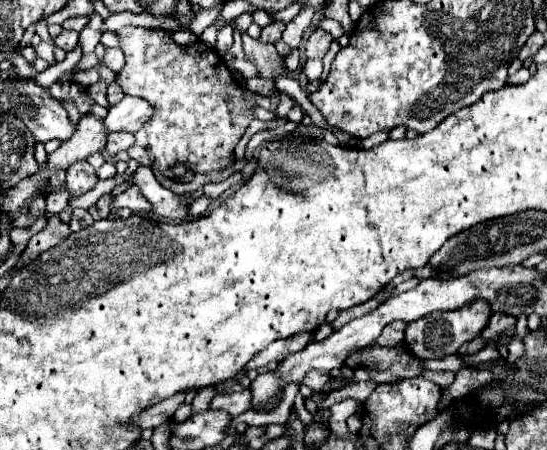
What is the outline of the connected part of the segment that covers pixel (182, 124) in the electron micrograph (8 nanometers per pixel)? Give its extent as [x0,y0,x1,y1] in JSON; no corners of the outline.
[117,26,255,172]

